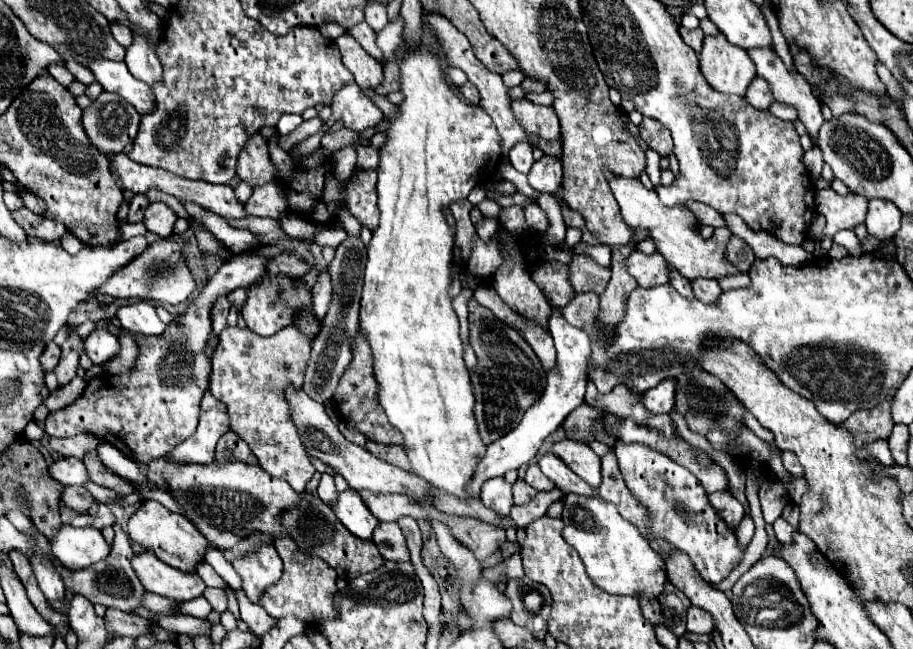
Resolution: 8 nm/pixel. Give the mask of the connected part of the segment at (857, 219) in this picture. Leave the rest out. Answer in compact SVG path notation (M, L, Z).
M824 188L816 192L816 210L826 218L823 234L830 238L838 230L854 228L856 224L864 222L866 208L868 208L868 200L858 194L840 196L832 188Z

